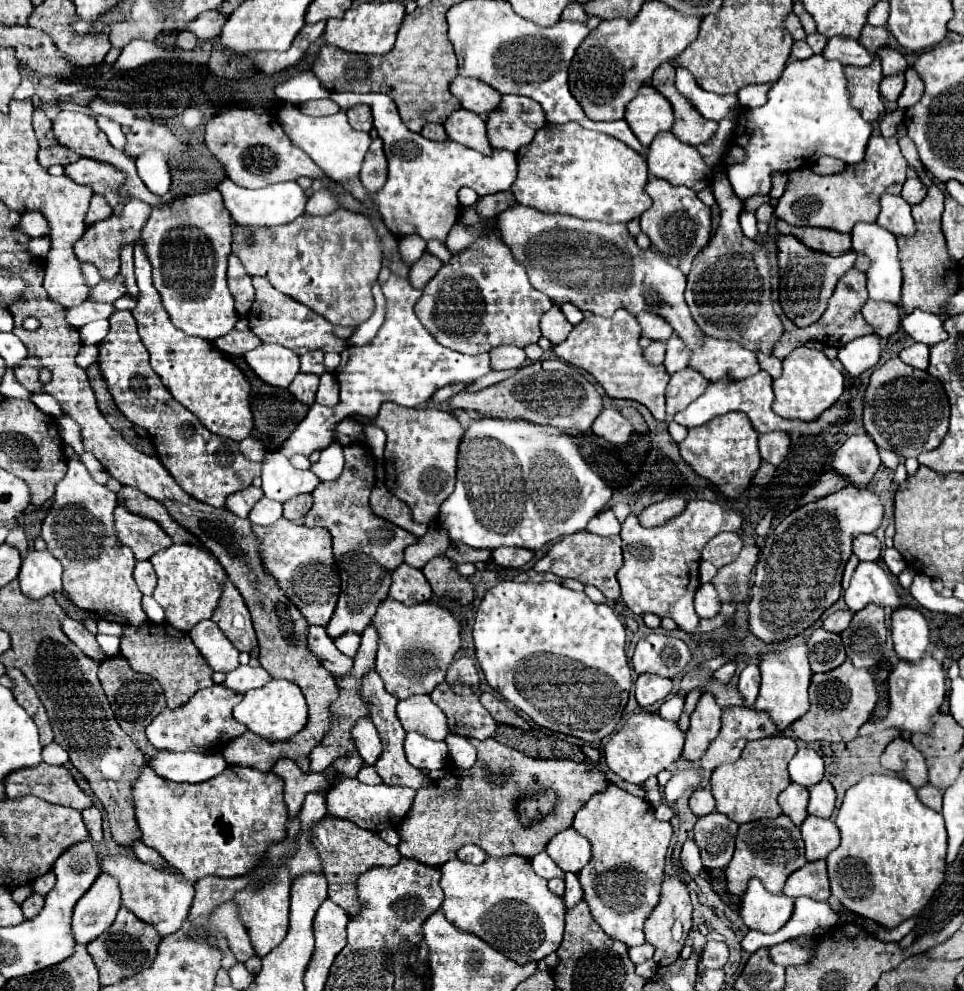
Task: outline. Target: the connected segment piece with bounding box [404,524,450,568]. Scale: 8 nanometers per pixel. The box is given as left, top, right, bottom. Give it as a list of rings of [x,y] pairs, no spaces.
[[[436,524],[426,532],[426,536],[420,538],[418,544],[412,544],[404,550],[404,562],[412,568],[422,568],[426,562],[430,562],[436,556],[444,556],[450,546],[446,530],[440,530]]]

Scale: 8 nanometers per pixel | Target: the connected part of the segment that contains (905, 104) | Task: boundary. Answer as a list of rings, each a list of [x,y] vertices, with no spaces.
[[[908,68],[904,74],[906,74],[906,88],[902,90],[902,94],[898,98],[898,106],[900,108],[910,108],[910,106],[914,106],[914,102],[918,102],[922,98],[924,84],[918,78],[918,74],[914,72],[914,68]]]

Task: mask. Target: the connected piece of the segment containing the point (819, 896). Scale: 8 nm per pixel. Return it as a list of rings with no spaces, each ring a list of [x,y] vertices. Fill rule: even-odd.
[[[816,860],[808,862],[800,870],[796,870],[784,886],[784,894],[790,898],[808,896],[820,902],[826,902],[830,898],[830,882],[826,874],[826,862]]]

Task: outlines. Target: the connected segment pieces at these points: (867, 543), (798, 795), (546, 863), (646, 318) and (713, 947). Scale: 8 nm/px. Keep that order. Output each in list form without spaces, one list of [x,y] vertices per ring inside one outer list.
[[[862,534],[854,538],[854,554],[860,560],[872,560],[876,562],[882,552],[882,542],[874,534]]]
[[[790,784],[786,790],[780,792],[778,796],[778,804],[782,808],[782,812],[796,824],[800,826],[808,812],[806,812],[806,806],[808,806],[808,790],[800,784]]]
[[[546,852],[536,854],[536,856],[532,858],[532,866],[534,866],[534,870],[536,870],[542,878],[546,878],[546,880],[550,880],[550,878],[564,878],[564,872],[558,868],[558,864],[556,864]]]
[[[642,312],[636,316],[638,322],[640,322],[640,328],[642,328],[642,336],[644,338],[650,338],[650,340],[662,340],[666,342],[672,334],[672,328],[666,324],[666,320],[662,320],[660,316],[656,314],[648,314],[648,312]]]
[[[708,940],[708,944],[702,950],[702,966],[704,968],[724,968],[728,960],[728,946],[724,942]]]

